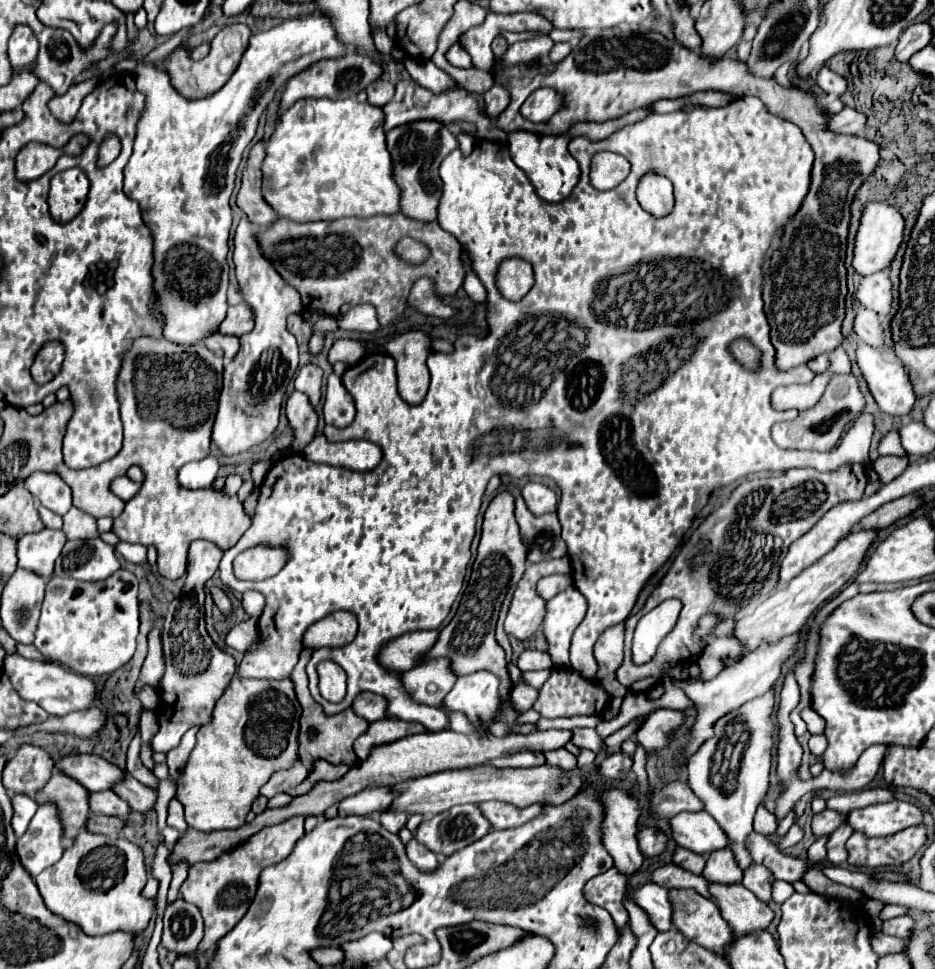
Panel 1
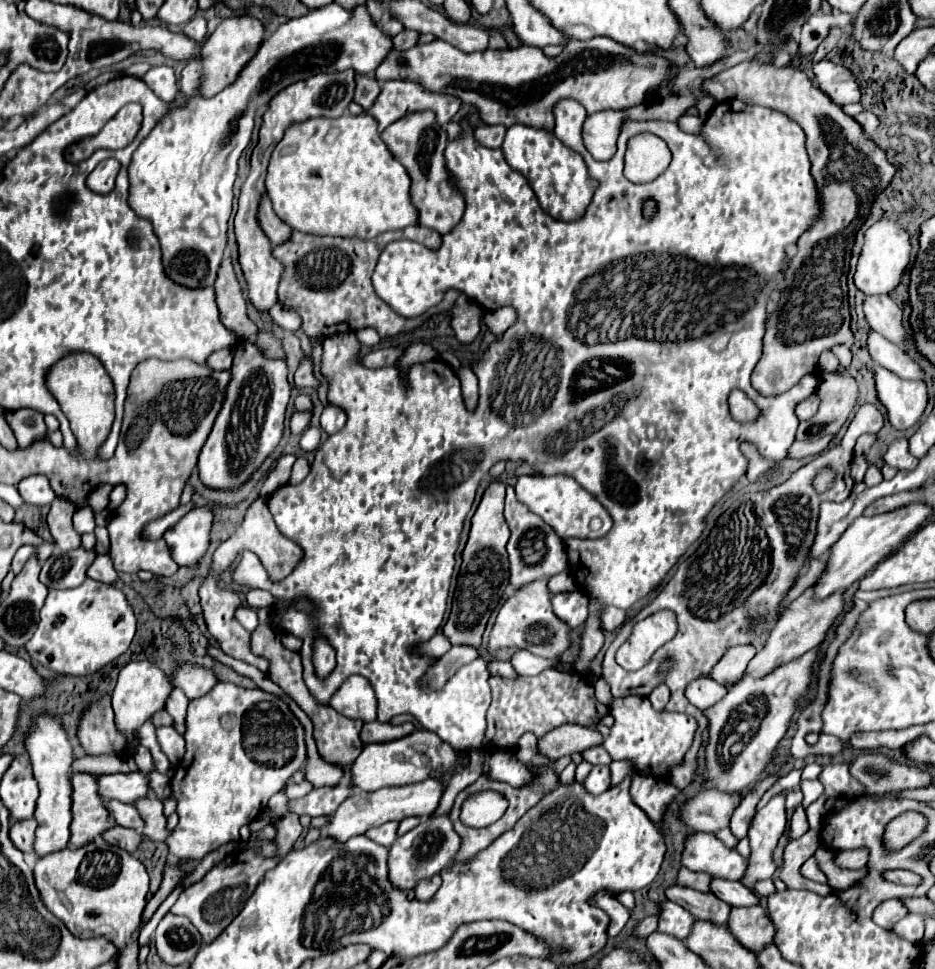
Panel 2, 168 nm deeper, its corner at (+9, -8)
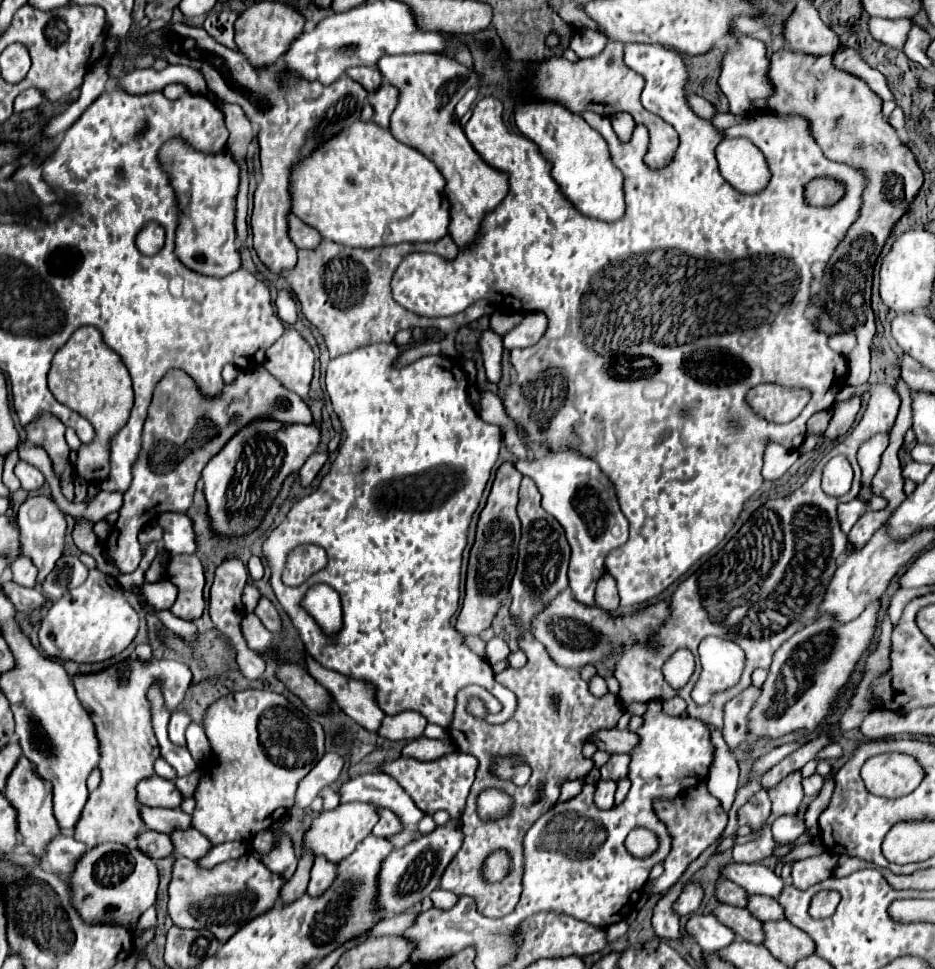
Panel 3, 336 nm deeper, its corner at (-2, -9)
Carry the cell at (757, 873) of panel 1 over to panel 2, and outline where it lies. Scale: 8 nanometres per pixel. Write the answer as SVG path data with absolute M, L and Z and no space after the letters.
M777 794L769 800L765 808L761 808L749 828L749 842L751 842L751 856L747 870L741 878L741 884L745 884L751 892L755 890L755 884L759 880L772 878L777 870L773 864L773 852L777 848L777 842L781 834L785 832L787 816L785 816L785 796Z

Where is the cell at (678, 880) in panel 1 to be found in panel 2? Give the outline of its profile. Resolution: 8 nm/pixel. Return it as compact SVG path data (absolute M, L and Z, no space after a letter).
M673 884L665 890L665 896L667 900L677 902L685 910L689 910L697 920L711 920L717 926L727 926L731 906L709 892L699 892L693 888Z

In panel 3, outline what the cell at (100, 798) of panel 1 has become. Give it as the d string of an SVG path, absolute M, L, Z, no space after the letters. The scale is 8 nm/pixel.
M144 805L142 819L148 829L160 831L160 833L172 833L178 829L192 827L192 817L186 815L182 809L152 809Z

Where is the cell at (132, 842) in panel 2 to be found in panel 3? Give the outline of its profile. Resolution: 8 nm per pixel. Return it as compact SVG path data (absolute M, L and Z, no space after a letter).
M144 831L138 837L138 849L144 851L150 859L164 859L172 855L174 845L172 845L170 835L164 835L158 831Z

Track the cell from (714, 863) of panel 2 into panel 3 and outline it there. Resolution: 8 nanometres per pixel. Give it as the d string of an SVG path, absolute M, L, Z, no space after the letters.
M734 863L726 867L722 875L746 889L748 895L768 895L778 899L784 889L784 879L760 863Z

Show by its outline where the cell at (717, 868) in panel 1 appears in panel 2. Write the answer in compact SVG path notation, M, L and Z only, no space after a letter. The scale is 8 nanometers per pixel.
M713 878L709 884L711 894L727 902L729 906L753 906L759 904L759 898L749 892L743 884L733 882L733 880L723 880L723 878Z

